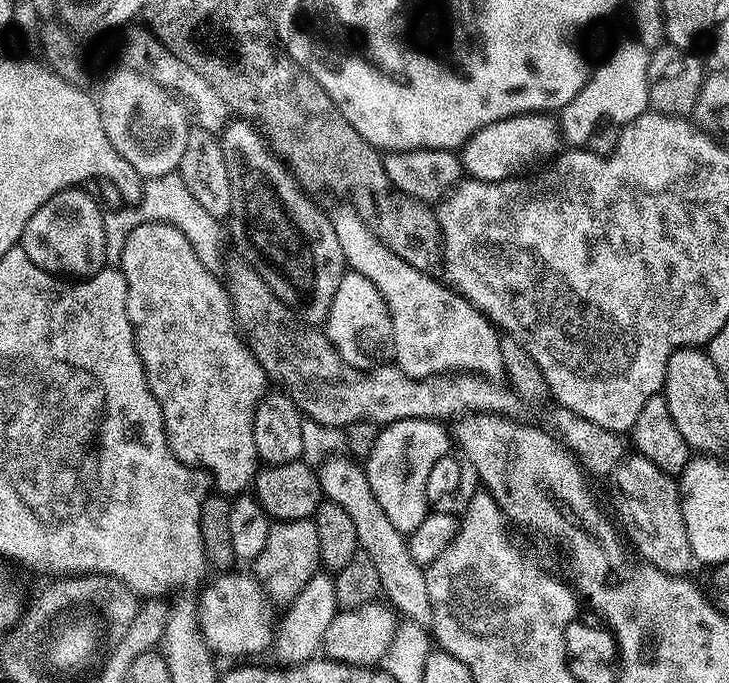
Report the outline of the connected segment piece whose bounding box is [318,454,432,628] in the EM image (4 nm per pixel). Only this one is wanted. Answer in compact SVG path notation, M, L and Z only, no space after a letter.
M340 454L326 456L318 464L320 491L323 499L338 504L353 519L357 531L359 549L367 554L377 567L381 593L387 603L407 621L426 628L431 625L430 610L424 568L410 556L407 537L391 525L390 518L383 513L377 497L370 488L367 471Z

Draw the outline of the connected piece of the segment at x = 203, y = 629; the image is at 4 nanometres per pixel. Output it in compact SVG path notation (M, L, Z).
M239 570L225 572L212 579L216 580L209 579L203 585L204 593L198 596L196 605L200 633L208 649L217 657L267 653L274 639L274 608L264 592L264 587L256 581L255 575L243 576Z

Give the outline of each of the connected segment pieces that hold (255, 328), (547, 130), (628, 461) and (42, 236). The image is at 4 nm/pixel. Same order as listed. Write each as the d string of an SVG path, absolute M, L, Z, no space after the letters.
M261 287L260 297L257 300L236 300L232 305L232 314L237 329L244 338L248 349L258 358L265 377L272 380L277 389L283 390L292 397L292 401L309 421L320 423L324 427L345 430L352 423L365 426L383 426L393 424L406 418L422 418L423 420L447 421L447 416L455 417L457 414L470 412L488 412L492 416L519 417L522 411L520 400L513 394L511 388L500 382L489 382L479 376L466 372L453 372L451 374L437 374L427 376L421 380L410 378L402 374L402 370L395 363L385 362L378 368L355 368L346 362L332 348L327 335L319 327L309 326L299 320L287 306L269 290Z
M527 112L524 116L511 116L493 124L487 124L464 143L462 163L471 179L499 182L525 175L531 164L543 165L561 151L562 137L559 123L551 115Z
M628 454L618 462L618 466L614 466L606 478L606 484L612 495L611 511L614 516L616 511L615 519L627 543L640 551L639 559L671 576L688 576L694 565L694 557L690 550L690 538L686 538L686 522L682 518L677 481L658 470L650 458Z
M83 187L67 188L54 198L42 202L26 230L22 230L19 247L26 250L26 258L34 262L43 272L61 278L87 278L98 274L106 267L106 231L103 225L105 209L99 199L91 192L83 192Z

